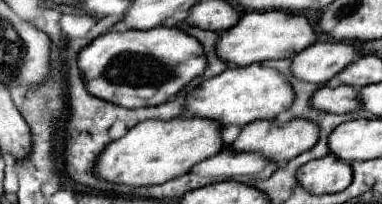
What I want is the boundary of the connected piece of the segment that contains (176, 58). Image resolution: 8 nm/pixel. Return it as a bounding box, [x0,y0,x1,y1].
[78,26,206,108]

